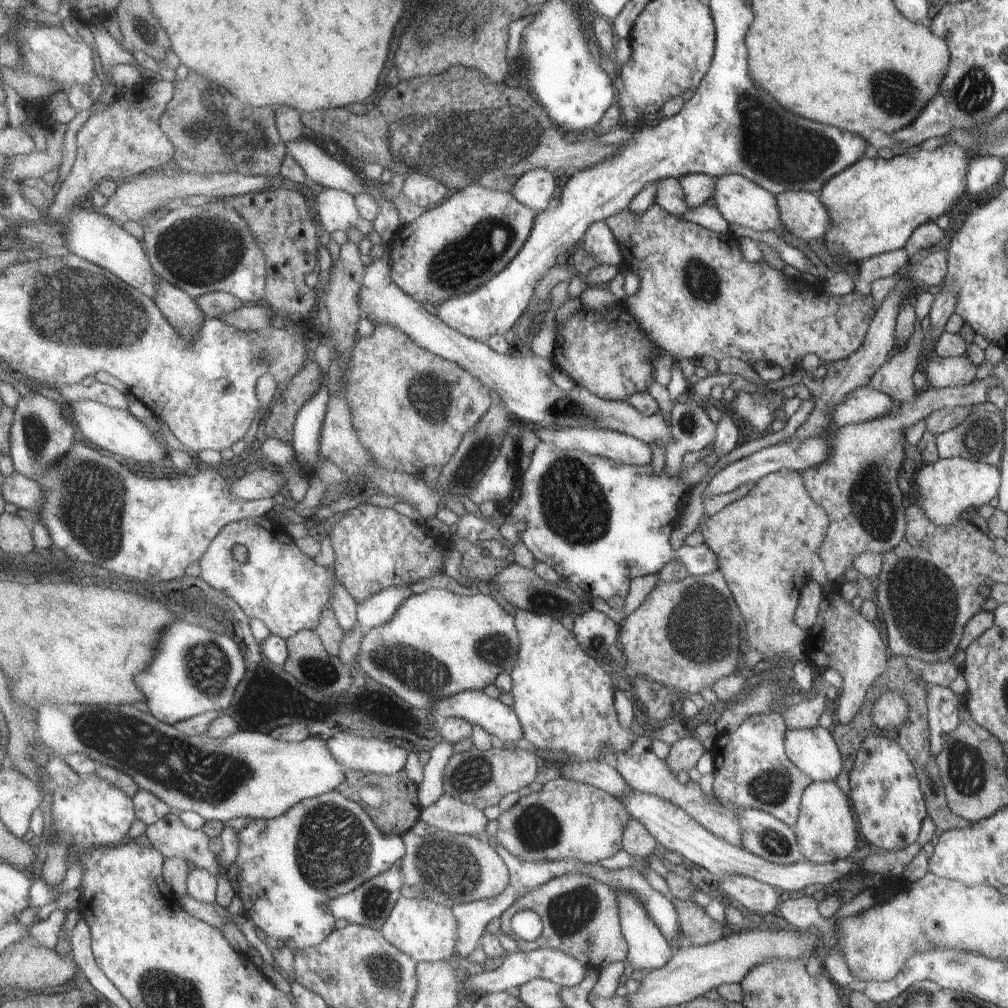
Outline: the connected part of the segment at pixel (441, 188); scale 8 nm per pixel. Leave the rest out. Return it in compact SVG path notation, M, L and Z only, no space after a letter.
M415 172L415 174L409 174L409 178L405 180L401 194L409 196L419 206L435 210L441 204L445 204L453 192L445 182L423 172Z

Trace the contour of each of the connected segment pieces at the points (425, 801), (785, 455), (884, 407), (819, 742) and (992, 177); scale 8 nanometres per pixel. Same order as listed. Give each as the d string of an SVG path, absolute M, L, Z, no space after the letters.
M441 742L431 750L431 760L425 766L425 780L419 786L419 800L423 808L433 806L441 796L445 796L445 774L447 774L447 764L453 758L453 744Z
M791 436L791 438L787 438L787 440L781 442L781 444L763 448L763 450L753 452L751 456L747 456L747 458L743 458L743 460L737 460L737 462L733 462L733 464L723 466L721 472L711 478L711 482L707 484L705 492L707 492L709 496L725 494L725 492L731 492L731 490L739 488L741 484L757 482L757 480L761 480L763 476L767 476L767 474L771 474L771 472L777 472L777 470L797 470L797 472L805 472L805 470L809 470L809 468L821 466L827 458L829 458L827 438L819 438L819 440L797 440L797 438Z
M863 386L845 396L845 400L831 414L831 422L835 428L873 422L887 416L893 410L891 404L893 402L887 394L877 392L871 386Z
M821 728L787 730L783 734L787 758L813 782L833 782L841 772L841 756L831 734Z
M973 156L967 166L967 194L981 194L985 190L995 188L995 184L1001 184L999 178L1005 172L1005 162L995 156Z

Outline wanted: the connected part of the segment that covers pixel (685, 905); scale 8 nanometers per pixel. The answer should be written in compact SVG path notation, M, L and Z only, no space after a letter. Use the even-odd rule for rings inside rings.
M673 898L677 910L679 910L679 920L681 920L681 932L689 938L693 946L709 946L715 944L723 938L723 924L715 922L705 908L701 908L693 900L681 900Z

